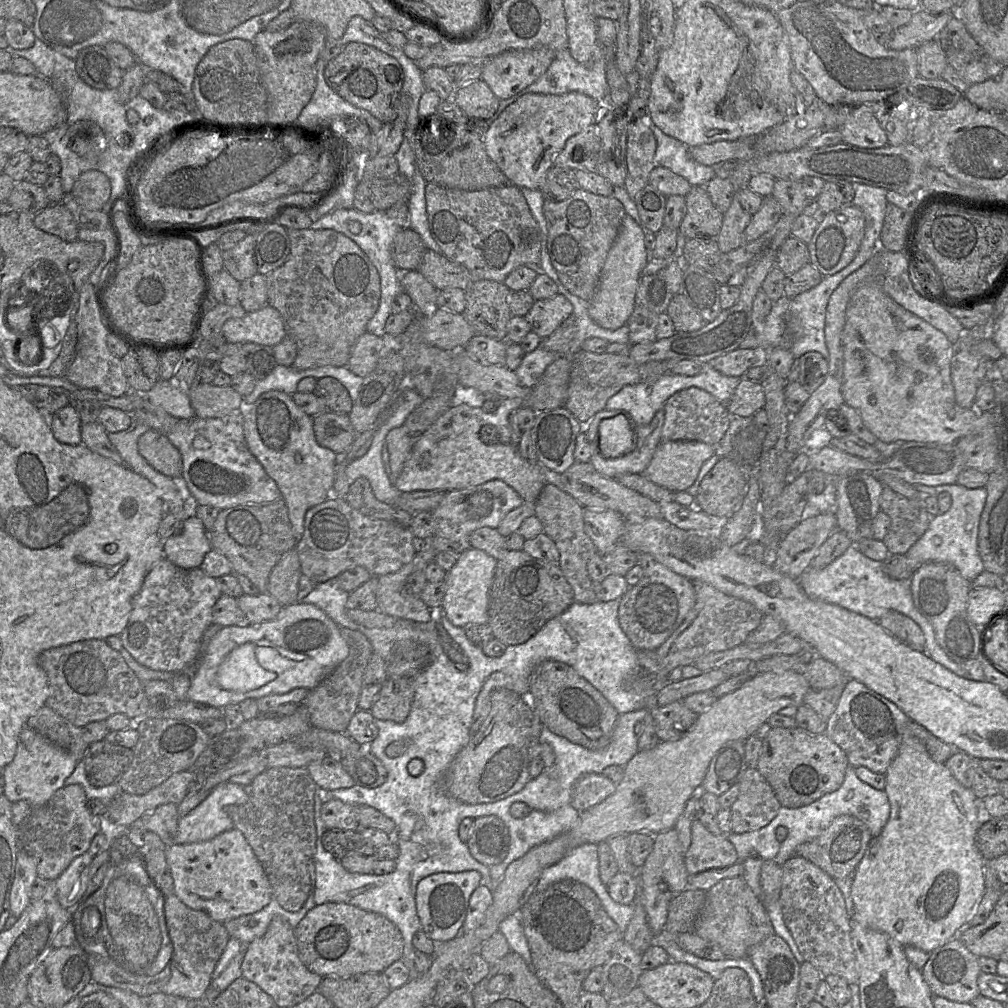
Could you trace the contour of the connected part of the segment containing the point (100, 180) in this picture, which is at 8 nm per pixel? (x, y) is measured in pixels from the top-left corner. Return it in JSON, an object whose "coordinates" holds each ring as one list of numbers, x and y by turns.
{"coordinates":[[88,170,74,182,71,195,87,210,103,210,111,195,110,180,99,170]]}

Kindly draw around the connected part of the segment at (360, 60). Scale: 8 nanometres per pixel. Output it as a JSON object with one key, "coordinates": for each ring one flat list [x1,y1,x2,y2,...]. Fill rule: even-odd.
{"coordinates":[[349,42,340,54,328,61,324,75,328,85,342,98,353,106,368,111,383,124,393,122,399,115,399,97,404,83,404,71,399,61,386,52,364,43]]}

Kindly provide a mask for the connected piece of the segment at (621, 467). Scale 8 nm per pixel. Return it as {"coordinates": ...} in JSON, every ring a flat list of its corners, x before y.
{"coordinates":[[663,407,658,410,652,421,647,425,638,425,627,413,622,410,618,411,627,418,634,431,635,448,623,457,607,459,598,452,594,441,594,450,589,461,598,473,611,479,617,479,626,474,643,473,661,442,661,430,665,419]]}

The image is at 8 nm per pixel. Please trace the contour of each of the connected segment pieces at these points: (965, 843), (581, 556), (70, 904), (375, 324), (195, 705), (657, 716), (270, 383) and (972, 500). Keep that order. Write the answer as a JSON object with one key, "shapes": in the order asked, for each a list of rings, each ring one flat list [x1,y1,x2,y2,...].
{"shapes":[[[903,737,897,755,892,760,885,773,885,789,890,804,890,815,881,833,871,839,868,848,856,867,852,877,850,891,851,918,867,929,888,934,903,947,914,946,927,953,931,953,943,946,966,927,978,902,982,898,986,886,983,874,983,857,980,854,975,837,982,824,983,814,976,806,976,796,971,788,961,785,951,774,945,763,938,763,932,759,924,744,916,737]],[[552,484,543,487,535,502,535,515,543,526,543,532,555,543,559,554,559,567,572,587,574,601,593,604,598,601,593,582,587,572,589,559,597,553,596,547,584,530,584,508,569,494]],[[87,852,76,857,67,869,55,880,57,899,68,910,76,908,89,885,89,870,93,856]],[[337,208,316,221,312,222,311,228,333,229,353,240,368,256,376,267,380,277,380,301,376,313,367,324,367,331,377,335,385,336,385,323,392,314,391,304,394,298,403,290,400,281,400,271,395,267,391,255,391,246,398,231,407,225,398,225,392,218,389,218,385,211,375,210,371,213,364,213,355,208]],[[83,640,50,648,42,651,37,660,48,678,49,695,44,705,80,728,93,721,106,720,116,713,124,714,134,722,141,718,161,718,188,720,200,724,209,719,223,718,222,708,189,700,178,701,174,706,165,710,153,708,145,694,144,683,130,669,120,652,108,646,105,640]],[[681,701,651,710,656,734,660,741,678,740,687,734,698,718]],[[276,365,263,380,257,381,254,390,244,398,244,407,251,406,260,395,267,391,277,390,292,395,297,392,299,381,305,377,319,379,328,374,317,374,317,369,295,370,293,367]],[[956,483,935,487,924,485,916,485,915,487,925,497,936,497,942,492,947,492,951,496,952,504,946,513,931,516,926,532,905,554,909,565,916,571,927,562,949,563,965,579,972,582,985,570,978,551,978,532,980,516,987,498,986,488,969,489]]]}

